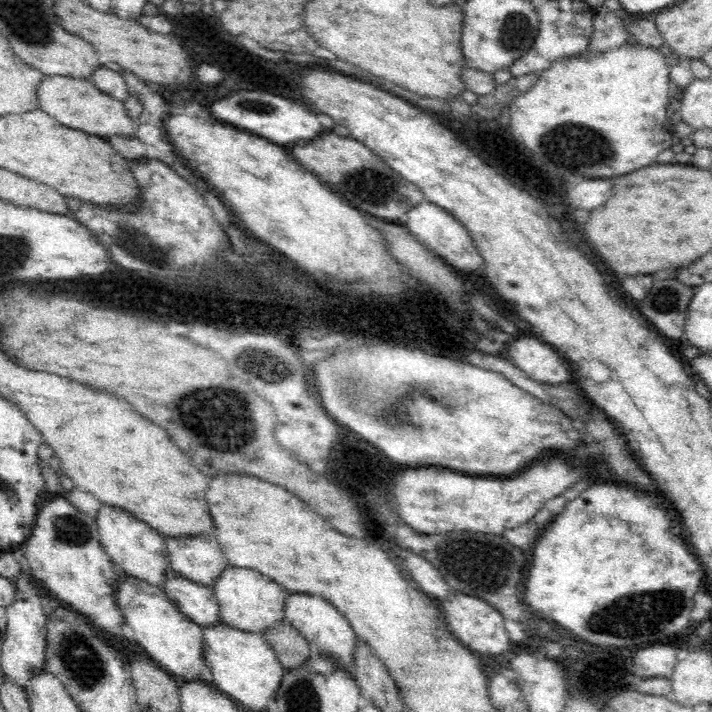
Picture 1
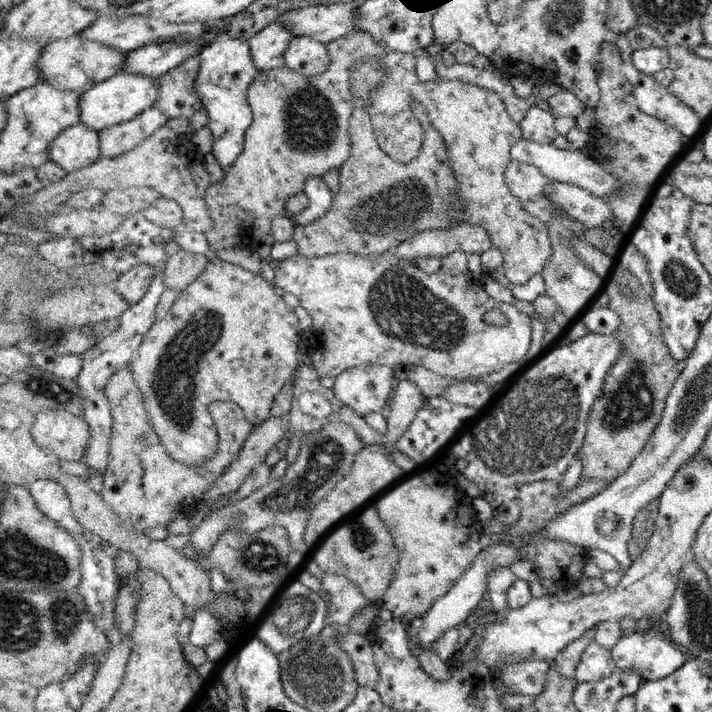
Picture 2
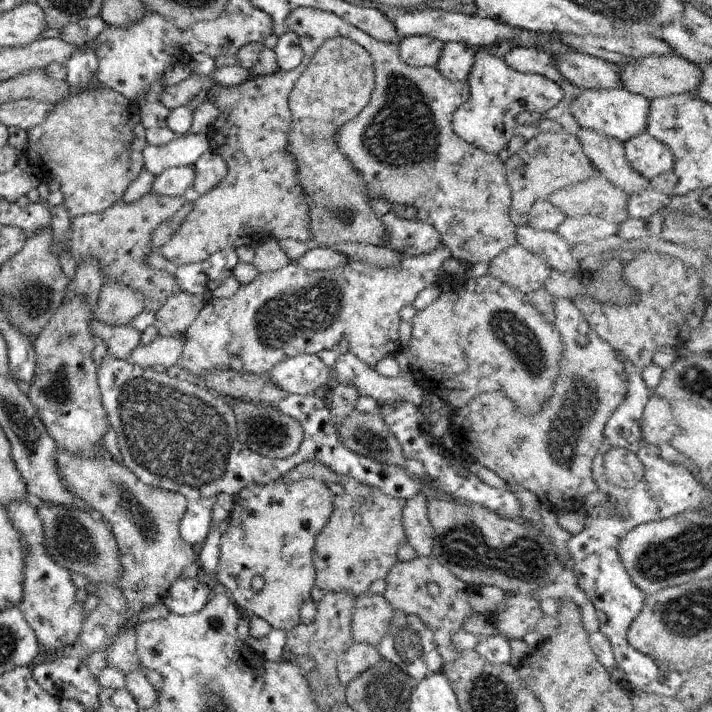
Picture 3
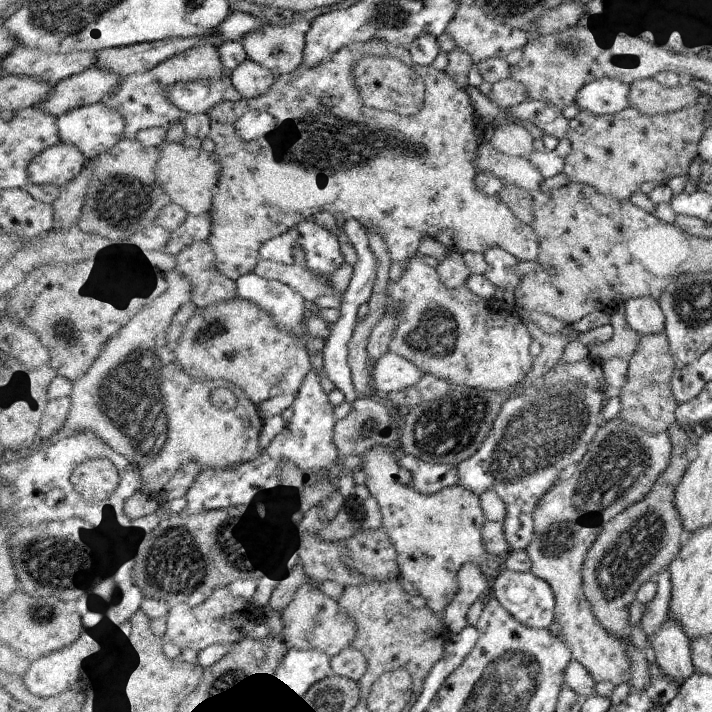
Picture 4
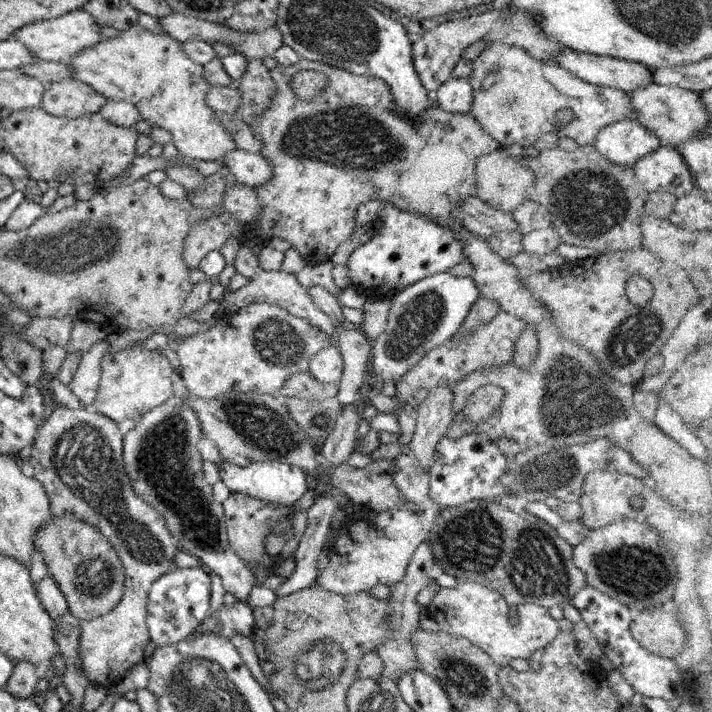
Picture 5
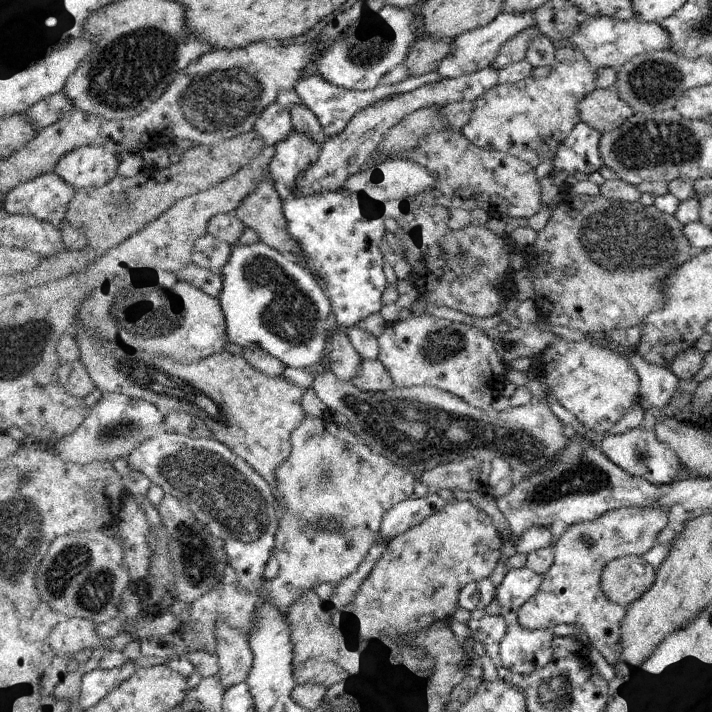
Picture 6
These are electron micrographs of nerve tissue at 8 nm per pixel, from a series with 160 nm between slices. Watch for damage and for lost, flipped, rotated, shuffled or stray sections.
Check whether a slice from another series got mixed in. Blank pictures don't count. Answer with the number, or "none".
1

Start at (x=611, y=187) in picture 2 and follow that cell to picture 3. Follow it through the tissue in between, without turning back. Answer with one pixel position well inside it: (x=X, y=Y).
(x=185, y=150)

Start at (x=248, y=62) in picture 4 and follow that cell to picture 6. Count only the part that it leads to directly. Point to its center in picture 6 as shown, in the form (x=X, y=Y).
(x=275, y=124)

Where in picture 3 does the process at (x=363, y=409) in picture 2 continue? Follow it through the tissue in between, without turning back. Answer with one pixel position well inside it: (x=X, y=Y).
(x=367, y=383)

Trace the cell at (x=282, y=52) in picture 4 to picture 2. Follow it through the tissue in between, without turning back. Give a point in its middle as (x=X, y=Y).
(x=309, y=57)

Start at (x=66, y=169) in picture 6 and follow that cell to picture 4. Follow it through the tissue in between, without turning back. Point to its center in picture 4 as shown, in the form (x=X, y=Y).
(x=98, y=129)

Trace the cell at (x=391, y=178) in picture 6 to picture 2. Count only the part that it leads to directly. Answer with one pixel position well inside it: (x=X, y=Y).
(x=591, y=211)

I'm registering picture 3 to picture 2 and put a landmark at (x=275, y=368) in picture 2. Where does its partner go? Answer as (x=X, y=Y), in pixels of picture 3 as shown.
(x=441, y=364)

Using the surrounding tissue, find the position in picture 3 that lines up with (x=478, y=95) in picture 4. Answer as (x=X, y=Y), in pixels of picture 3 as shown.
(x=233, y=95)

